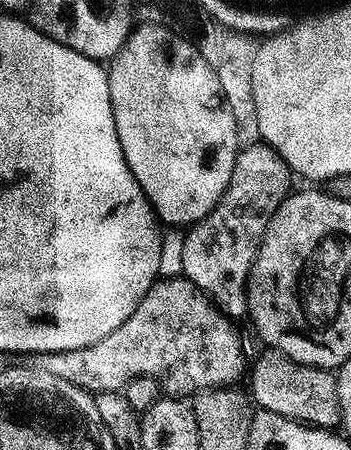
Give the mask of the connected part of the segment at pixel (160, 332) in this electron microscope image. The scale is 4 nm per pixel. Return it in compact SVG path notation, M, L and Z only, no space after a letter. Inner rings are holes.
M161 277L154 283L153 288L143 297L143 301L139 301L139 305L135 305L135 313L131 313L131 317L127 317L127 321L123 321L123 325L119 325L119 329L114 329L112 333L107 333L107 337L95 341L95 345L83 345L83 349L63 349L62 351L52 351L51 353L35 353L34 355L24 356L23 363L26 367L34 367L43 373L52 373L54 377L60 377L62 381L71 381L71 385L75 385L79 389L90 393L98 391L121 391L135 377L151 377L155 381L159 381L162 392L169 397L191 397L198 393L210 392L214 389L232 388L237 382L244 380L247 375L247 359L245 363L245 347L241 344L241 335L237 332L238 324L229 316L225 315L213 303L209 296L200 291L189 279L184 277Z

